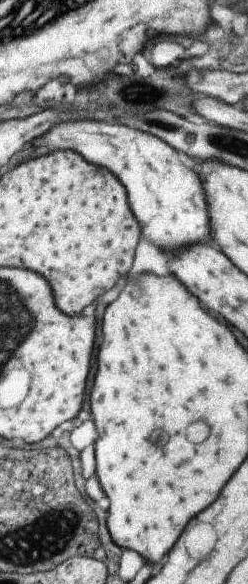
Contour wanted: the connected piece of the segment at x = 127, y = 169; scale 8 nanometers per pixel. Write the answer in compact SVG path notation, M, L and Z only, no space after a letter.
M84 118L53 124L44 134L32 139L31 146L35 150L38 147L45 147L47 153L54 150L71 150L77 152L90 164L101 166L111 172L125 188L129 209L135 216L140 231L159 251L169 252L173 247L183 247L207 239L207 213L205 213L205 201L199 185L202 182L199 181L198 173L195 167L191 168L191 165L185 165L179 159L180 153L158 137L125 124Z

